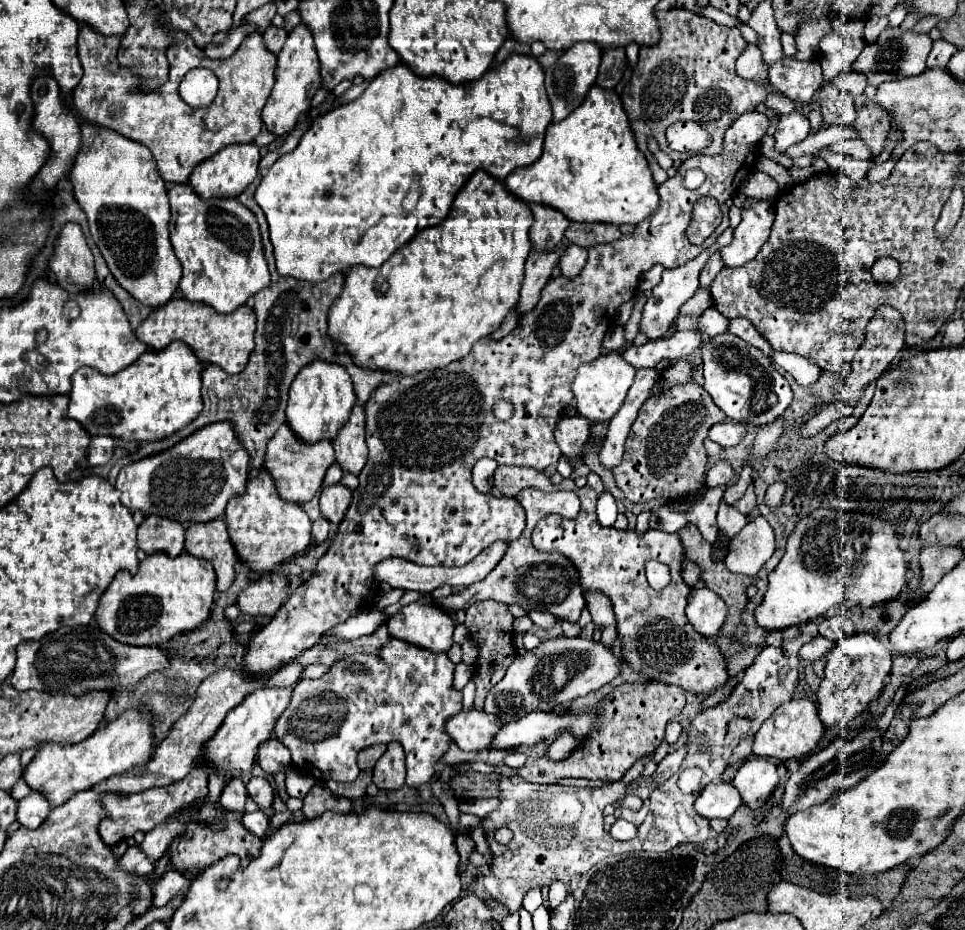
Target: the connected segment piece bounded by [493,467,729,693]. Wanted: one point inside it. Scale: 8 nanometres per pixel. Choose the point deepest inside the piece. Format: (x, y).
(658, 642)

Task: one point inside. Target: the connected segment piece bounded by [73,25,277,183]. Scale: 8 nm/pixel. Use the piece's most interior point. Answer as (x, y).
(180, 137)

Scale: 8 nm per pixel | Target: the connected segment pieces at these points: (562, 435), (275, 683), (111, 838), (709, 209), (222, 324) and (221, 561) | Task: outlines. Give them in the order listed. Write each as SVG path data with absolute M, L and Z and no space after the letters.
M567 417L555 427L555 443L561 453L575 453L575 449L587 441L587 433L591 433L591 425L587 425L587 421L581 417Z
M289 663L283 669L279 669L263 687L287 687L287 685L293 685L301 678L303 670L304 666L299 663Z
M193 763L191 767L191 773L183 779L183 781L177 781L175 785L169 785L169 787L163 787L163 789L147 789L145 793L135 793L135 795L127 795L127 797L121 797L121 795L103 795L103 807L107 809L109 817L101 821L101 827L99 827L99 833L103 837L103 841L107 845L115 845L123 839L129 839L133 837L137 831L143 831L147 833L149 829L153 829L155 825L159 825L159 821L165 821L171 813L175 813L175 809L183 809L187 805L193 805L201 799L207 797L207 767L203 763Z
M709 196L701 197L693 205L693 209L695 211L691 213L691 221L687 227L687 239L695 245L701 245L721 223L721 209L717 200Z
M171 299L167 305L153 309L151 315L135 329L135 335L141 343L145 343L149 349L161 351L171 341L183 341L191 351L205 363L219 365L223 371L237 375L245 369L249 355L255 347L253 335L255 335L255 313L249 311L249 307L239 307L235 313L219 315L211 307L191 303L185 299Z
M223 519L203 523L203 525L189 525L185 551L193 557L211 561L217 577L217 591L227 591L235 579L235 563L237 555L233 545L229 543L227 527Z

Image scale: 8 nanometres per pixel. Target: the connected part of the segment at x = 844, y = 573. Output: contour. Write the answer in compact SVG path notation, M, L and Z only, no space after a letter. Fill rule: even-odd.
M815 511L811 517L803 517L795 531L787 541L787 551L775 571L769 575L769 585L763 595L761 605L755 609L755 625L767 631L779 631L793 625L803 625L809 619L817 619L831 611L833 607L873 607L879 603L893 601L899 597L901 589L905 587L905 573L907 563L903 559L903 551L899 551L899 537L895 535L895 527L891 523L877 523L875 519L867 517L861 521L869 521L871 535L857 535L857 523L849 515L841 517L837 511Z

